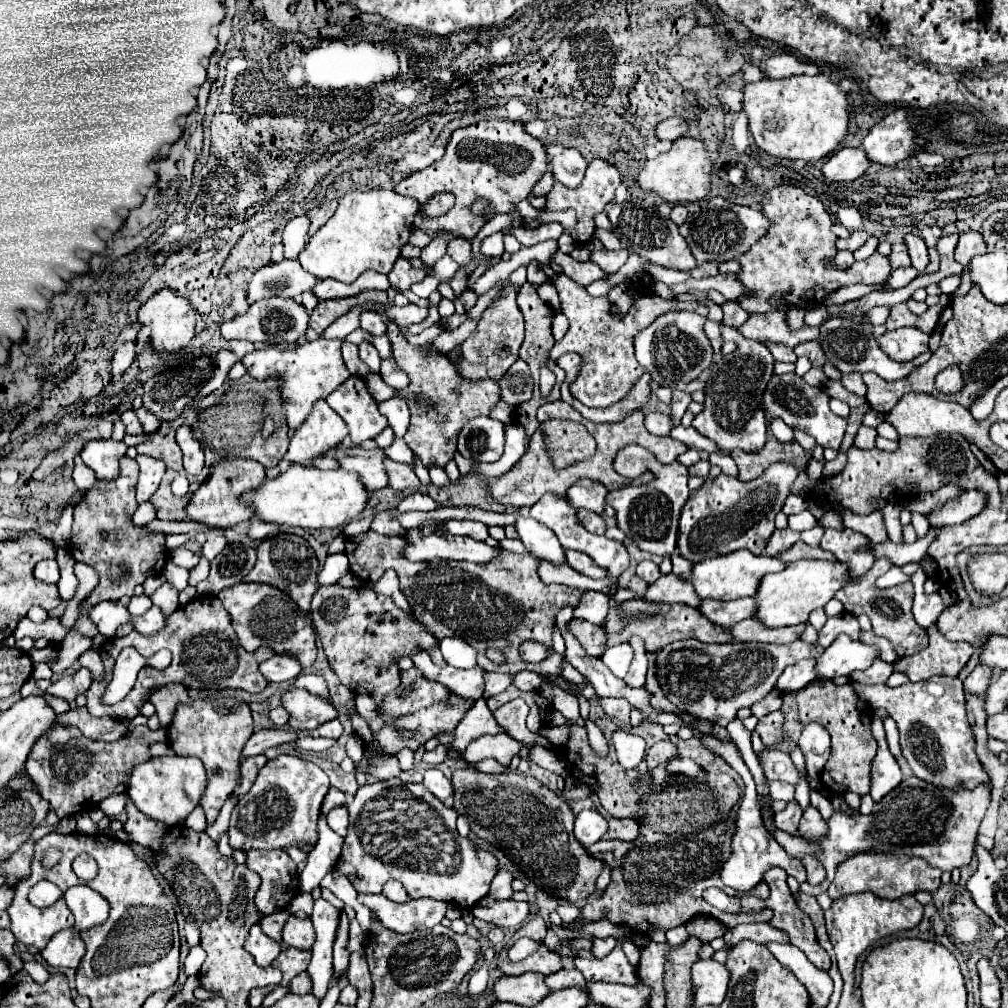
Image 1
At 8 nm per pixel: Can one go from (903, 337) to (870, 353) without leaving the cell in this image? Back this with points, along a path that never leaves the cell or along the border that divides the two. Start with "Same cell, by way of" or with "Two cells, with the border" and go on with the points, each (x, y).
Two cells, with the border (877, 339), (880, 348), (892, 360), (895, 360), (896, 362), (909, 362), (910, 360), (917, 358), (920, 354), (929, 351)

